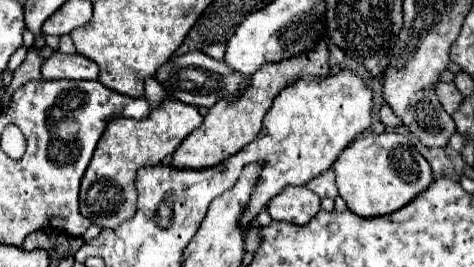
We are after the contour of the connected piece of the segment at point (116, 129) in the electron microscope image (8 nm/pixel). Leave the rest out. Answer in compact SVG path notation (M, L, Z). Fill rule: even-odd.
M172 98L164 100L156 110L152 110L146 120L130 120L130 118L112 120L102 140L98 142L90 168L86 168L86 174L82 178L80 186L82 216L98 224L100 228L118 228L118 224L130 220L130 216L134 216L136 212L138 194L134 180L138 176L138 170L162 164L164 158L170 156L190 132L202 126L202 122L204 118L200 116L196 106L182 104Z

